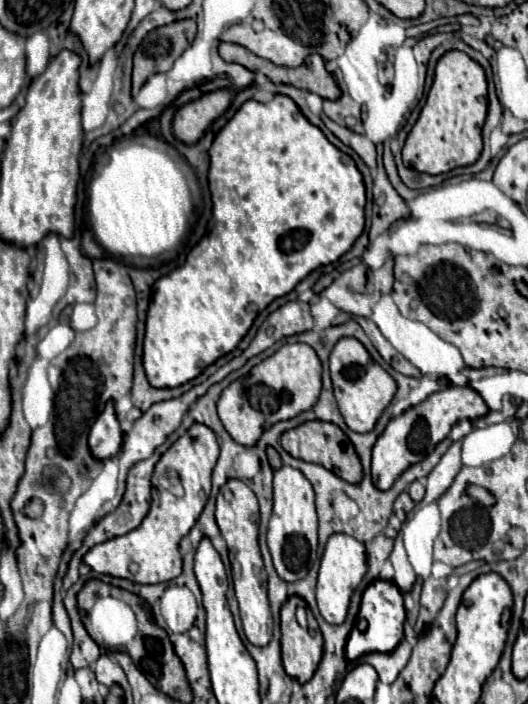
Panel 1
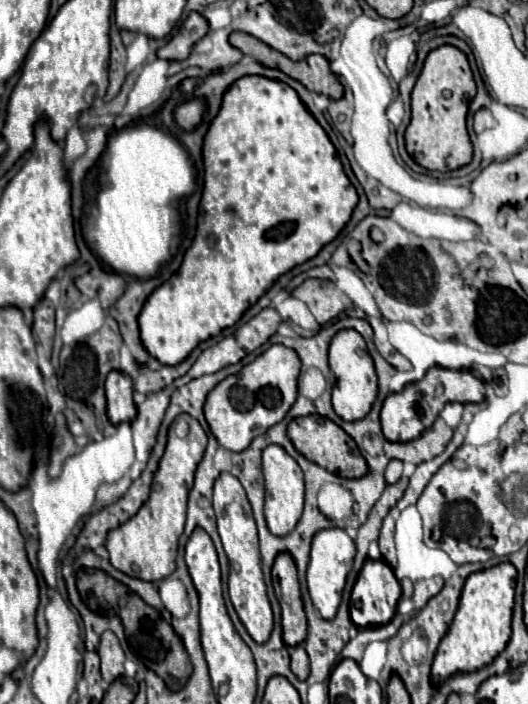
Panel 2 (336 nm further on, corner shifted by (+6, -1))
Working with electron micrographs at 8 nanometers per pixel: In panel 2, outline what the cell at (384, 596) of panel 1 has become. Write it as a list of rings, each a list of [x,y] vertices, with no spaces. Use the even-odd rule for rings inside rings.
[[[366,559],[358,579],[356,579],[356,585],[352,589],[352,597],[350,597],[350,617],[352,621],[358,625],[358,627],[372,627],[372,625],[382,625],[382,623],[388,623],[394,613],[396,613],[396,603],[400,599],[400,583],[392,571],[392,567],[378,559]]]

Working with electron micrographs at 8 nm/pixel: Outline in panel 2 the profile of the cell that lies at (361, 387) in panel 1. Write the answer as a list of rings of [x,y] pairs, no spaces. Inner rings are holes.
[[[342,329],[338,331],[332,341],[330,341],[330,369],[334,373],[334,389],[332,389],[332,405],[334,405],[334,411],[344,419],[344,421],[358,421],[362,417],[366,417],[370,413],[370,407],[376,399],[376,393],[378,393],[378,377],[376,377],[376,371],[374,371],[374,361],[366,349],[366,343],[362,339],[362,335],[356,331],[356,329]]]

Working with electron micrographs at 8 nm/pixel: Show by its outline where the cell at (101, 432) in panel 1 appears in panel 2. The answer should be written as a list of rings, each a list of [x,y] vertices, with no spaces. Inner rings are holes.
[[[112,369],[106,379],[106,399],[108,399],[108,415],[112,423],[132,421],[136,415],[136,405],[132,399],[134,383],[122,371]]]

